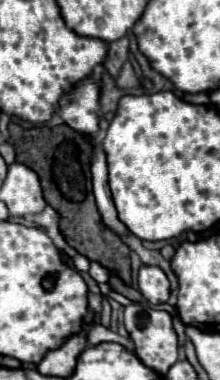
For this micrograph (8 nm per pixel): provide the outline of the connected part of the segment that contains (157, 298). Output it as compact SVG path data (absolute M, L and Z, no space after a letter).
M142 266L140 268L138 288L150 304L162 304L170 296L170 282L158 266Z

